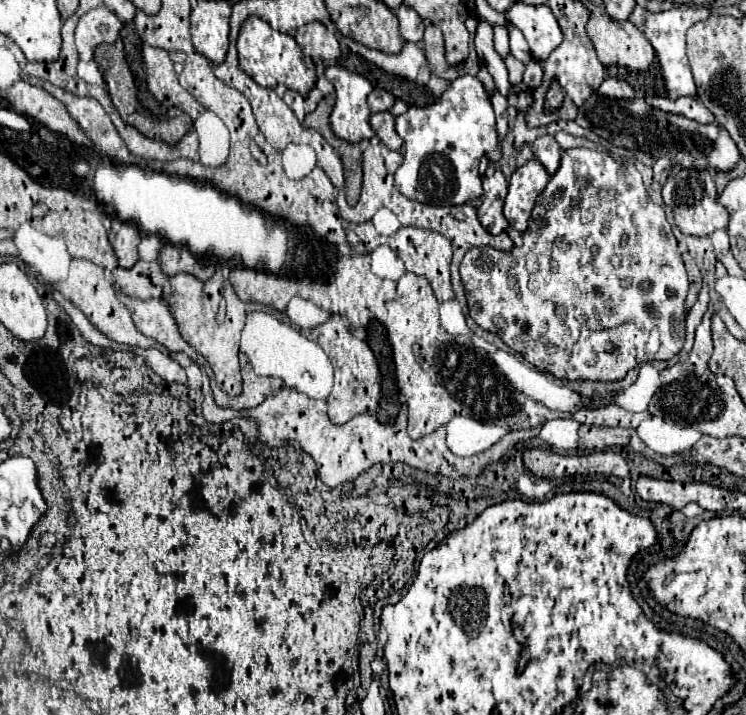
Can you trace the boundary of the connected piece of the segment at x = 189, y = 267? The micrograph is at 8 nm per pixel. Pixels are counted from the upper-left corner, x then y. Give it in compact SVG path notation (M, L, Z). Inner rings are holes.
M167 242L161 248L159 262L161 262L161 270L167 276L175 276L179 272L187 272L187 274L193 274L193 276L201 276L201 266L197 264L195 256L187 248L183 248L183 246L173 246L173 244Z

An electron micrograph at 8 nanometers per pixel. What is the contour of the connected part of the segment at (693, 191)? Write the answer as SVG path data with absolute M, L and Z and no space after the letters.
M681 170L675 176L669 176L663 186L663 202L673 210L677 228L691 236L707 236L717 228L727 228L729 212L717 204L717 196L715 180L707 170Z

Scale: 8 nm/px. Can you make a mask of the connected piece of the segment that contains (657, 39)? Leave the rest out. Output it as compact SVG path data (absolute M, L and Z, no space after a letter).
M635 6L635 10L629 16L629 20L647 36L647 40L651 40L651 46L657 54L661 74L665 78L665 86L667 86L671 100L677 100L681 96L695 96L695 82L691 76L687 54L685 54L685 32L695 22L705 20L707 16L709 16L709 8L705 8L705 6L675 6L675 8L659 12L659 14L653 14L649 10L643 10L641 6Z

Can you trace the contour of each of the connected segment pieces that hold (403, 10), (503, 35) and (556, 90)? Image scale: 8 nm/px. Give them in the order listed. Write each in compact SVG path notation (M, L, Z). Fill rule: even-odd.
M401 6L397 10L397 18L399 18L399 30L401 30L401 36L407 40L407 42L419 42L423 38L423 20L419 18L419 14L409 8L409 6Z
M493 26L493 32L495 32L495 50L505 60L509 56L509 36L507 36L507 30L503 26Z
M554 81L547 91L547 104L545 104L545 112L557 110L563 104L565 92L557 81Z

